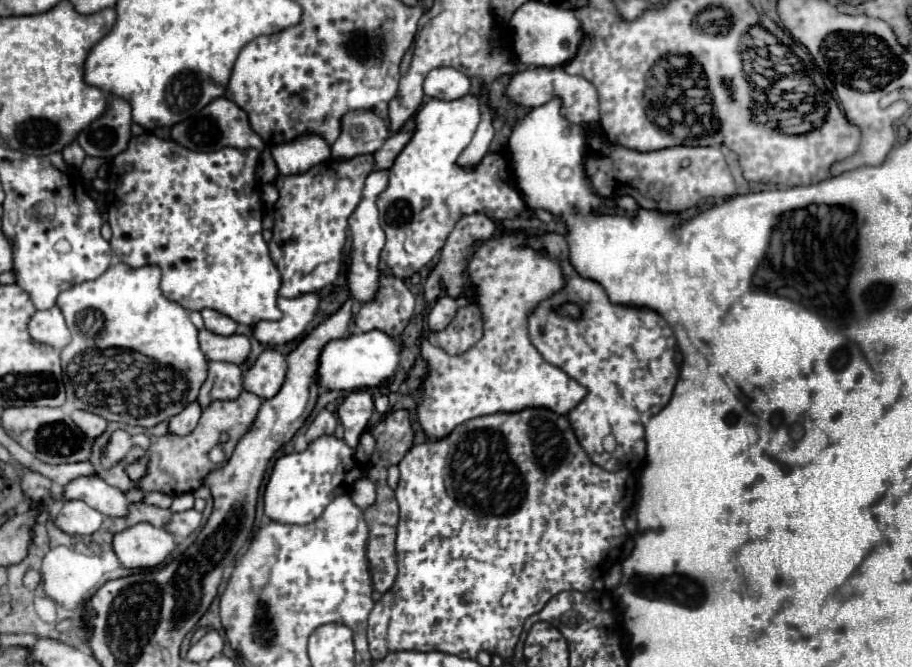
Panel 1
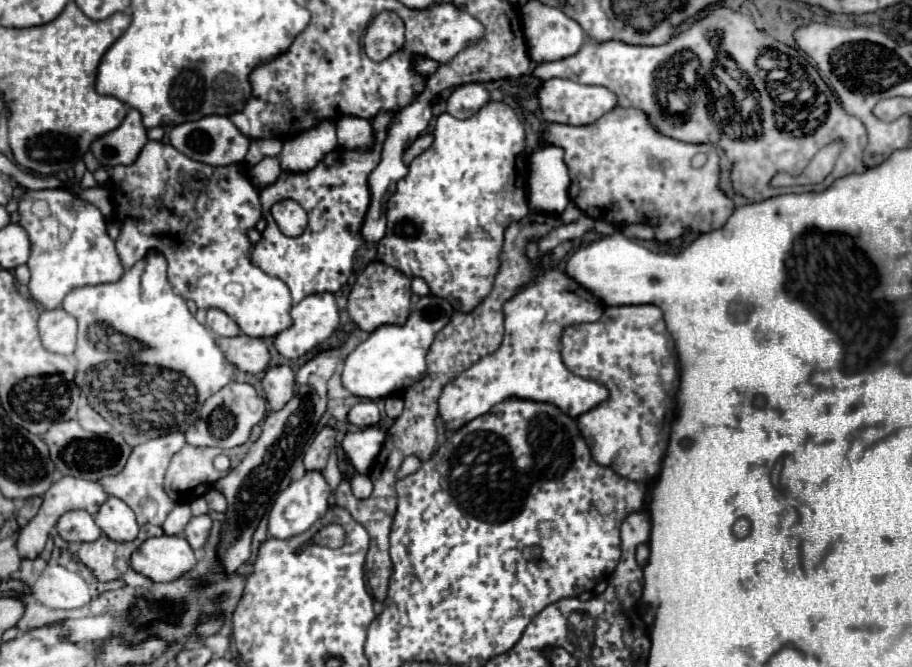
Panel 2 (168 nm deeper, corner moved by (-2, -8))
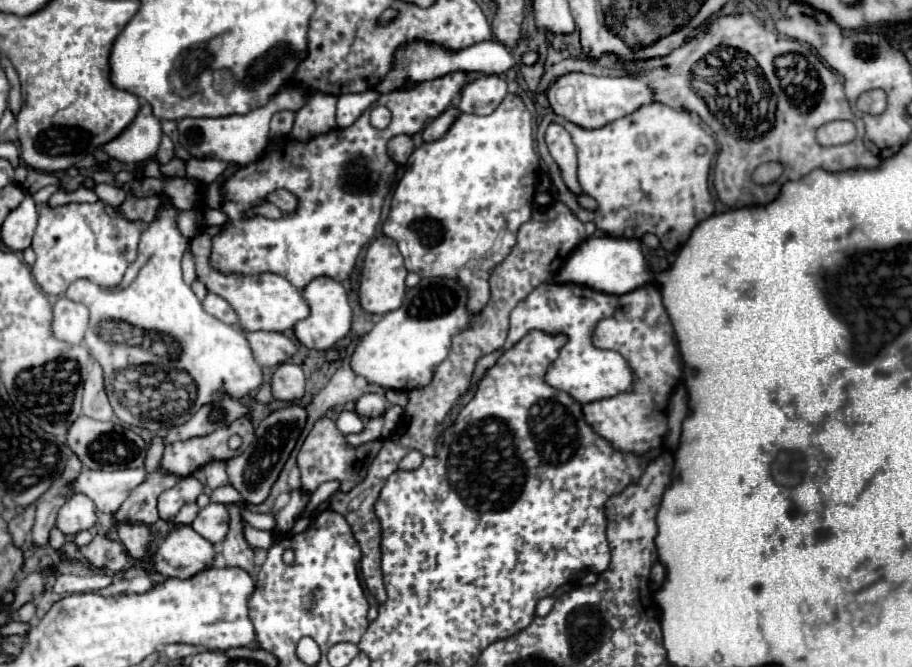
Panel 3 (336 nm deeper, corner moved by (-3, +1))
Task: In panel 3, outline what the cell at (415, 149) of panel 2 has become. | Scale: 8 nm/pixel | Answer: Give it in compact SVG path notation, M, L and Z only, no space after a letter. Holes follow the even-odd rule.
M457 106L447 108L441 116L437 116L437 118L423 130L423 140L425 140L425 142L433 142L433 140L439 140L441 136L445 136L445 132L453 126L453 120L457 120L459 114L461 114L461 112L459 112Z

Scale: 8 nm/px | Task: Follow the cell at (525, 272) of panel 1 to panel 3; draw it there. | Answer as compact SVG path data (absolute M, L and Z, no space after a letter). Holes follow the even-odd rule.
M541 284L535 288L525 300L521 300L513 312L511 312L511 326L509 326L509 338L505 344L487 356L483 356L477 362L473 382L479 382L481 376L485 374L487 368L491 368L497 358L515 346L529 330L537 328L547 334L557 334L563 332L569 336L569 342L561 348L559 358L549 366L549 372L545 380L557 388L573 396L581 404L589 404L593 400L609 398L619 392L631 392L633 388L633 370L629 368L627 360L615 352L615 350L599 350L592 344L592 334L596 324L603 318L613 316L618 305L618 297L605 292L597 292L587 286L577 286L577 284Z

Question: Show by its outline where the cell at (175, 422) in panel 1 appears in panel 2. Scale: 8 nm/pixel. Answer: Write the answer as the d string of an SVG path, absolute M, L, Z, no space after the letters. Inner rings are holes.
M168 433L164 437L148 439L134 447L132 457L128 457L128 465L118 475L102 477L98 483L108 495L116 495L116 497L124 499L134 509L140 525L144 525L144 523L162 525L166 521L168 513L174 509L174 503L170 501L170 497L164 493L164 487L162 487L164 471L166 471L170 459L174 457L174 453L178 453L184 445L186 445L184 433Z

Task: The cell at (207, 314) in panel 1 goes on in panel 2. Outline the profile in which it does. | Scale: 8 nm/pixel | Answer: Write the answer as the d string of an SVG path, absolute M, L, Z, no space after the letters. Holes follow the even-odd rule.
M208 309L206 323L220 337L236 337L240 333L240 327L220 309Z

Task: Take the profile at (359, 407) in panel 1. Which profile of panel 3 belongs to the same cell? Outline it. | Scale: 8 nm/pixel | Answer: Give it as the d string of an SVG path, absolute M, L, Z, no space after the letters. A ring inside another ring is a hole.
M365 394L357 400L357 406L355 406L355 412L363 418L375 418L375 416L381 416L385 412L385 398L379 396L379 394Z

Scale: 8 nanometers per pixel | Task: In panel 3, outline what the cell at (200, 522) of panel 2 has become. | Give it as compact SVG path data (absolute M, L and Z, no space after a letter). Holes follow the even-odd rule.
M209 504L201 510L201 514L191 524L195 532L199 532L209 542L221 542L229 530L229 510L225 504Z

